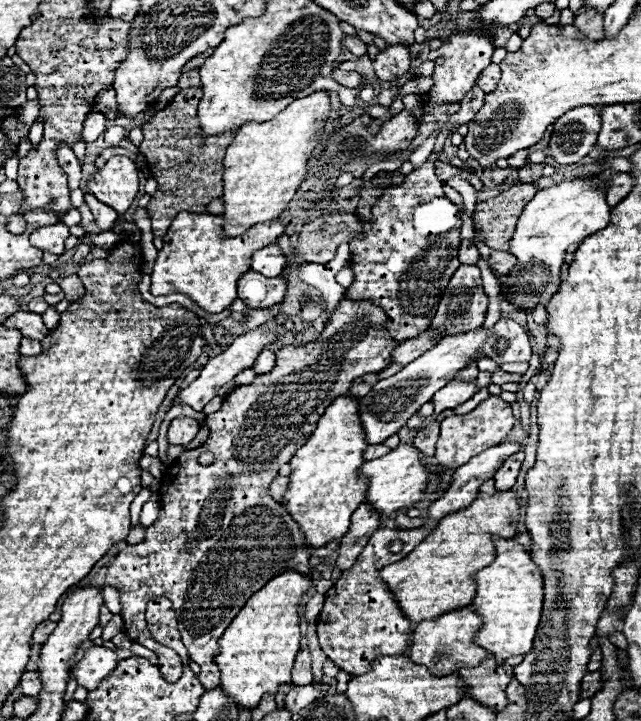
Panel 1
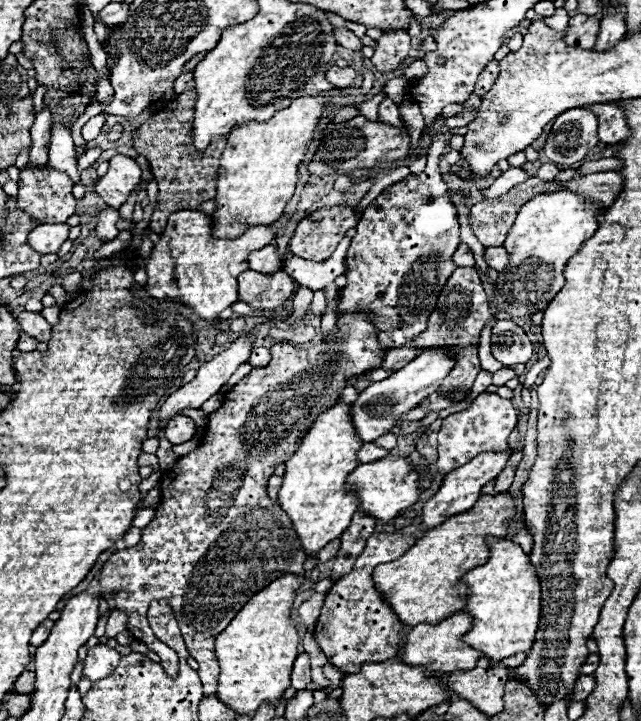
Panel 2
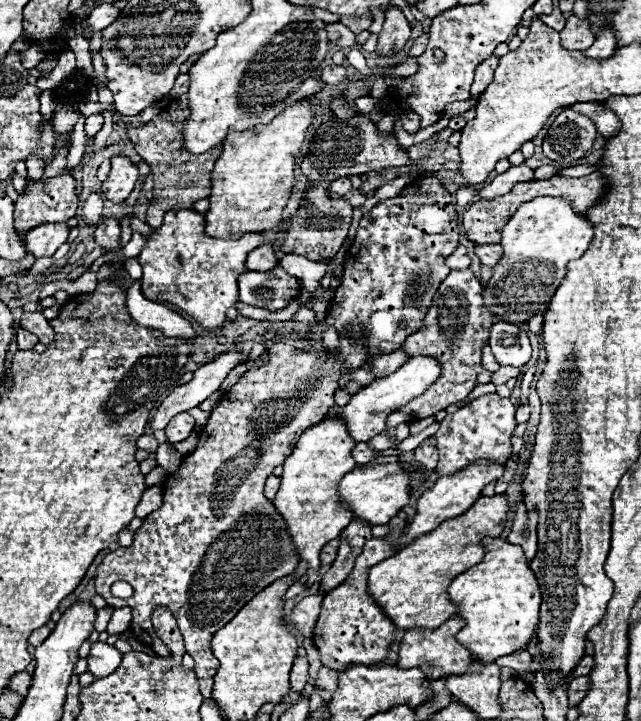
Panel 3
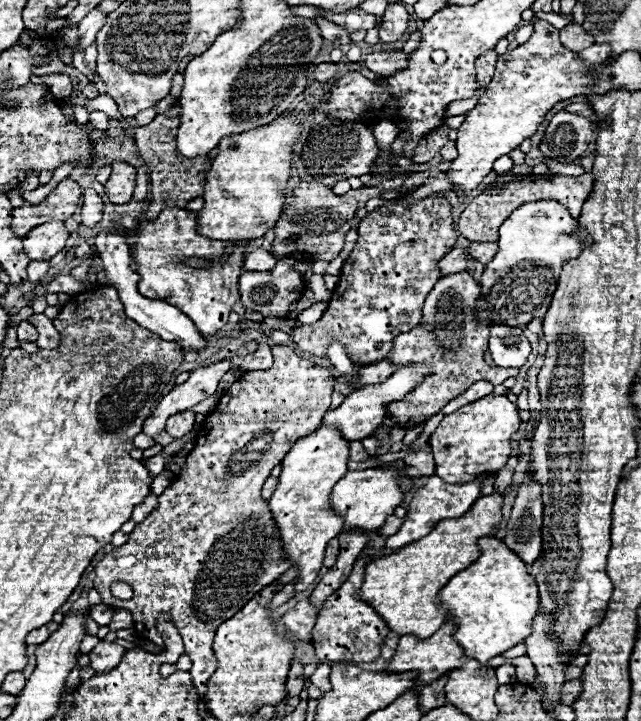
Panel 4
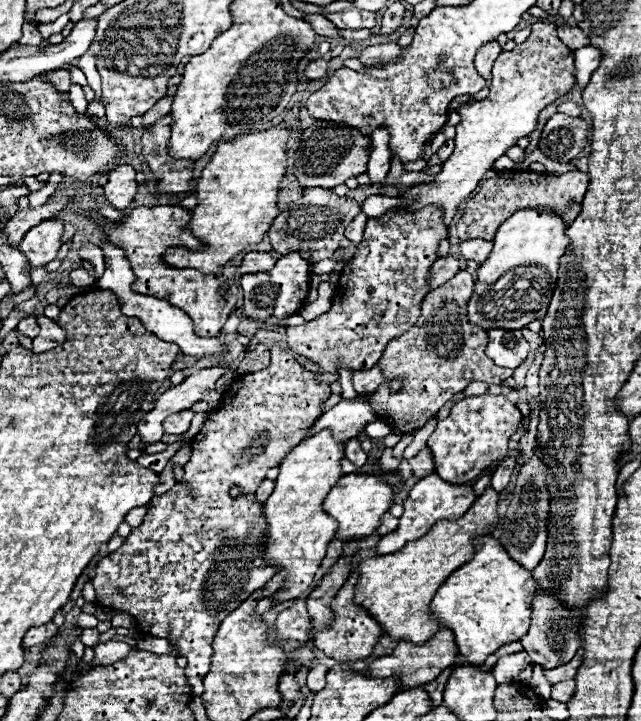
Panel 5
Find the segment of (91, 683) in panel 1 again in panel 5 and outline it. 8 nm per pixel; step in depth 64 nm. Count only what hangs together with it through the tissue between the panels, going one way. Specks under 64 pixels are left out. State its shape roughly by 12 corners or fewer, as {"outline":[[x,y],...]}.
{"outline":[[110,640],[94,646],[92,666],[110,666],[132,648]]}

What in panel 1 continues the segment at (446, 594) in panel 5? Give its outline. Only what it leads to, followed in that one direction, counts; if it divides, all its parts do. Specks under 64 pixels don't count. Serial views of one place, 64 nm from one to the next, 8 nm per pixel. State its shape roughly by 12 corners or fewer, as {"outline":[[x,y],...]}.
{"outline":[[494,538],[474,576],[474,642],[498,662],[532,648],[544,578],[522,544]]}

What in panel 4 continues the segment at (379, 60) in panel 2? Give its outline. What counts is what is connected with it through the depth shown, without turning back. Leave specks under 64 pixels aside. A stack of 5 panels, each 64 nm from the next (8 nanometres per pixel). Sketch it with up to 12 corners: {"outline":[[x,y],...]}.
{"outline":[[388,4],[380,24],[382,44],[400,42],[410,14]]}

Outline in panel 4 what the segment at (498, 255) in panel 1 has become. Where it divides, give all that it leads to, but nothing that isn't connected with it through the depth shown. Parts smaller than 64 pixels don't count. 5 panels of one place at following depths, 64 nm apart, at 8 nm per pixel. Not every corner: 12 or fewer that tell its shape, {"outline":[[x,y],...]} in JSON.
{"outline":[[472,242],[470,256],[488,264],[498,252],[496,242]]}

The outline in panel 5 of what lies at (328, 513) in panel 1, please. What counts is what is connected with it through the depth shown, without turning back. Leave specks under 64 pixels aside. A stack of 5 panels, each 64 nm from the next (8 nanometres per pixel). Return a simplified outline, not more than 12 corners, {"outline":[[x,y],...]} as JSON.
{"outline":[[344,442],[294,446],[264,504],[278,602],[308,590],[338,522],[322,504]]}

